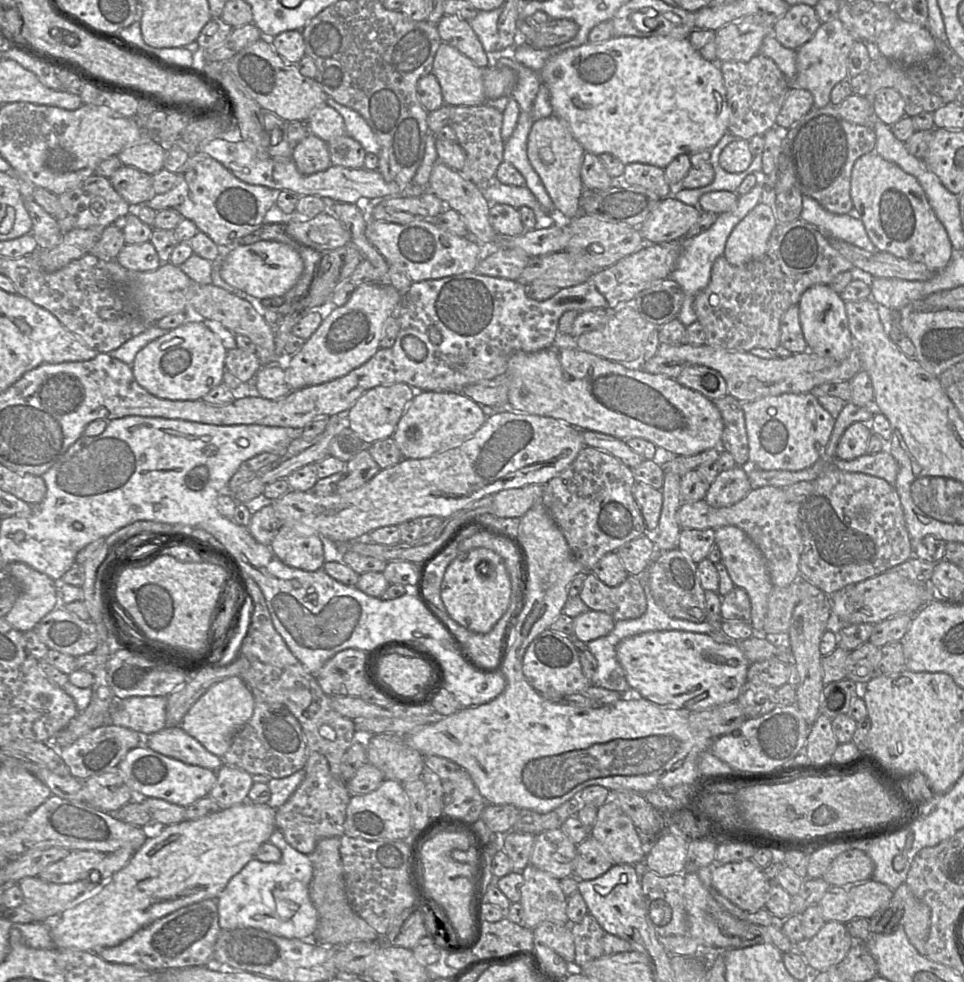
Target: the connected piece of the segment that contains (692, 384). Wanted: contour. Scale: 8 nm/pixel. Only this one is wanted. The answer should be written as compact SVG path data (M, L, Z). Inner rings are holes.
M689 366L680 373L676 380L681 385L700 392L710 400L728 394L727 384L722 375L717 370L706 366Z

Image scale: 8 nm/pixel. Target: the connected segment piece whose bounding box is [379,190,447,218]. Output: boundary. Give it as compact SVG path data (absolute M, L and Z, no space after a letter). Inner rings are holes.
M429 190L413 197L387 198L379 204L424 218L435 217L447 208L445 202Z

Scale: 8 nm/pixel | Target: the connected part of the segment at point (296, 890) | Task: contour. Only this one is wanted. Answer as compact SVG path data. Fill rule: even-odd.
M279 829L273 832L269 842L280 849L281 861L267 863L254 858L232 877L217 898L220 927L222 930L250 927L286 939L309 940L318 925L318 913L309 895L309 884L313 878L310 857L293 848ZM279 897L298 905L297 912L289 920L274 917L275 899Z

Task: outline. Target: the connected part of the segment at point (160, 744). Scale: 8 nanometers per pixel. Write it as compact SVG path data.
M180 725L164 727L158 732L149 734L147 747L184 763L216 772L224 764L223 758L207 750L197 739L186 733Z

